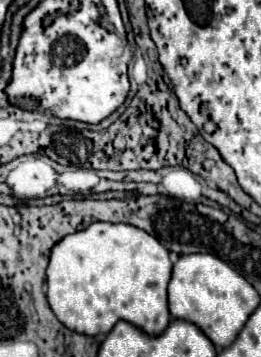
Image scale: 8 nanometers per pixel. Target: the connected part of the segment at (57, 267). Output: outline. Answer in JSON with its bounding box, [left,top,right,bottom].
[46,222,172,336]

